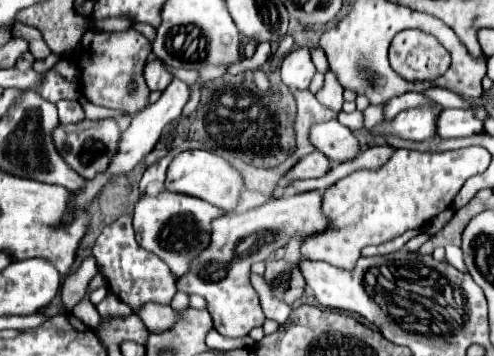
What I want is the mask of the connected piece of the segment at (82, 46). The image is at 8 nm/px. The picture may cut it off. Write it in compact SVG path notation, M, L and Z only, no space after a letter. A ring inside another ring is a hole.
M128 29L124 33L86 31L84 39L80 39L72 55L72 59L80 69L82 95L94 105L122 111L128 117L136 115L148 105L150 95L150 89L142 77L148 53L150 53L150 41L136 29Z

